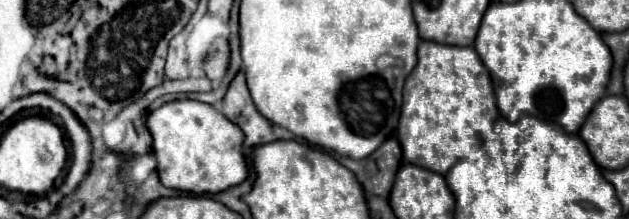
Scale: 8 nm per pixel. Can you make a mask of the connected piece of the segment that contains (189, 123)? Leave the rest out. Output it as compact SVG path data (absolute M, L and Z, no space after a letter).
M197 100L167 102L149 114L147 126L153 136L157 172L167 188L193 194L217 194L247 180L249 168L243 154L245 134L211 104Z

